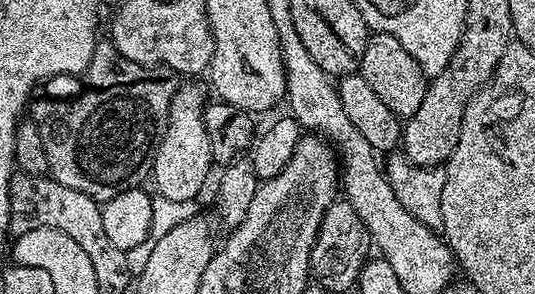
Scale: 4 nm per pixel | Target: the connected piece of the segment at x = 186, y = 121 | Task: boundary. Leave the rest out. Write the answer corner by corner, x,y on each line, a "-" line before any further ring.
196,81
185,83
188,83
185,87
184,84
177,86
173,100
170,101
168,124
156,150
150,176
151,182
156,182
155,194
168,197
173,201
195,200
199,191
203,189
208,174
214,170
210,153
210,137
206,137
204,124
206,106
204,91

